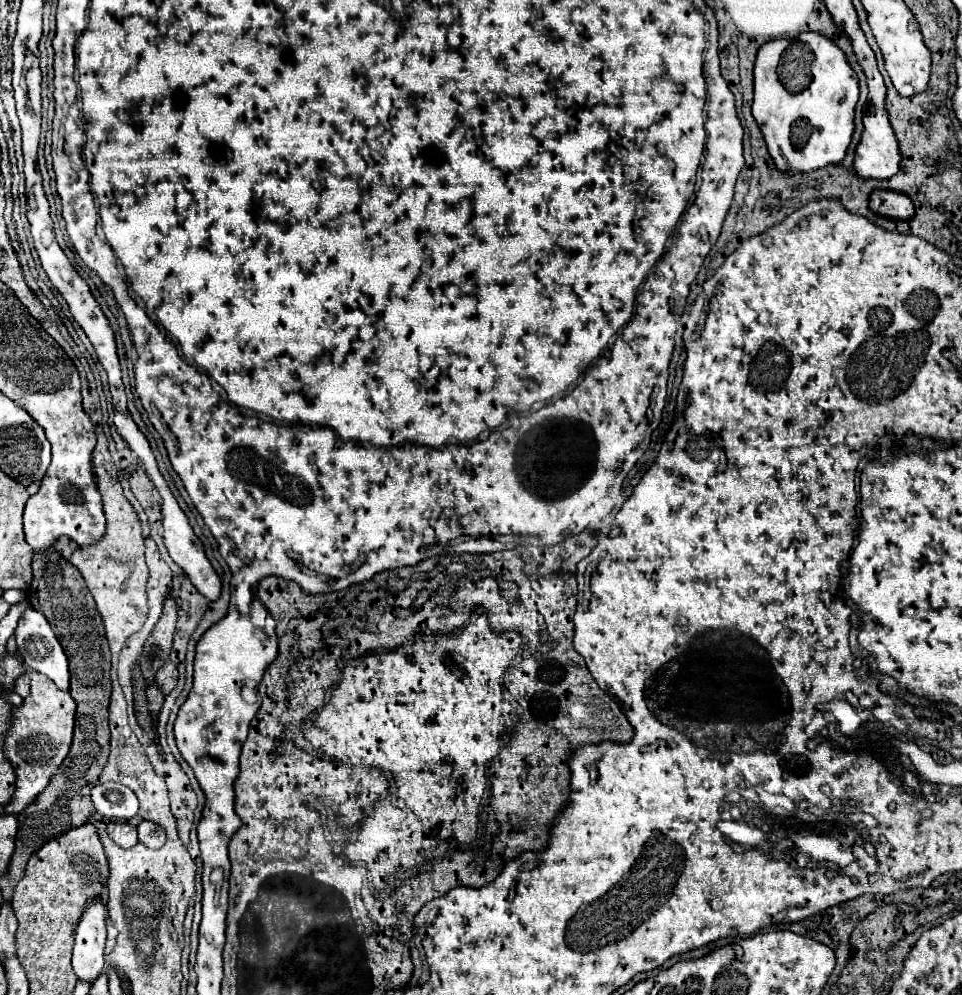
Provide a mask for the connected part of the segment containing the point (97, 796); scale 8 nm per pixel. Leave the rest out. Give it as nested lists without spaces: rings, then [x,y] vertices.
[[[107,782],[107,784],[97,784],[91,792],[95,810],[107,818],[107,820],[131,820],[139,812],[139,800],[137,796],[125,788],[123,784],[117,782]]]

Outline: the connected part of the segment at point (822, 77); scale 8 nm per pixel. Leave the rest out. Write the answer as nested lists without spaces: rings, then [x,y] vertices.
[[[803,32],[793,40],[765,42],[757,52],[755,100],[751,110],[777,170],[789,166],[791,172],[811,172],[829,164],[839,164],[845,158],[847,146],[851,142],[857,98],[859,82],[845,54],[833,42],[829,42],[829,38],[817,36],[817,32]]]

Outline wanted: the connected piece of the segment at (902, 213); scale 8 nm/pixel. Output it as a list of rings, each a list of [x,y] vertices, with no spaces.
[[[875,190],[869,198],[869,208],[885,218],[891,220],[909,220],[913,218],[913,202],[907,196],[901,196],[899,192],[889,190]]]

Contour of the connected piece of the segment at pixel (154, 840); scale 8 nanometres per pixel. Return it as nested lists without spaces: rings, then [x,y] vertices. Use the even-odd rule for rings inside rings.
[[[143,820],[141,824],[137,826],[138,840],[151,849],[159,849],[163,846],[163,838],[165,838],[165,832],[161,826],[153,824],[153,822],[147,822]]]

